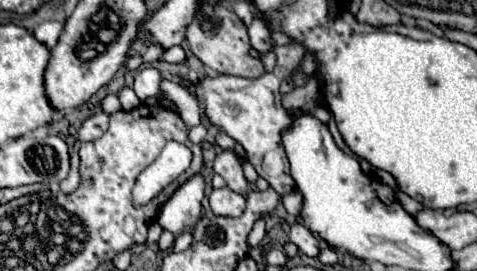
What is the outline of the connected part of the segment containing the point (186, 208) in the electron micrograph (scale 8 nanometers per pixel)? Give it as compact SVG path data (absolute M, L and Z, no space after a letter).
M201 174L191 176L161 204L157 222L173 234L181 234L187 228L193 228L201 216L203 188L205 184Z

